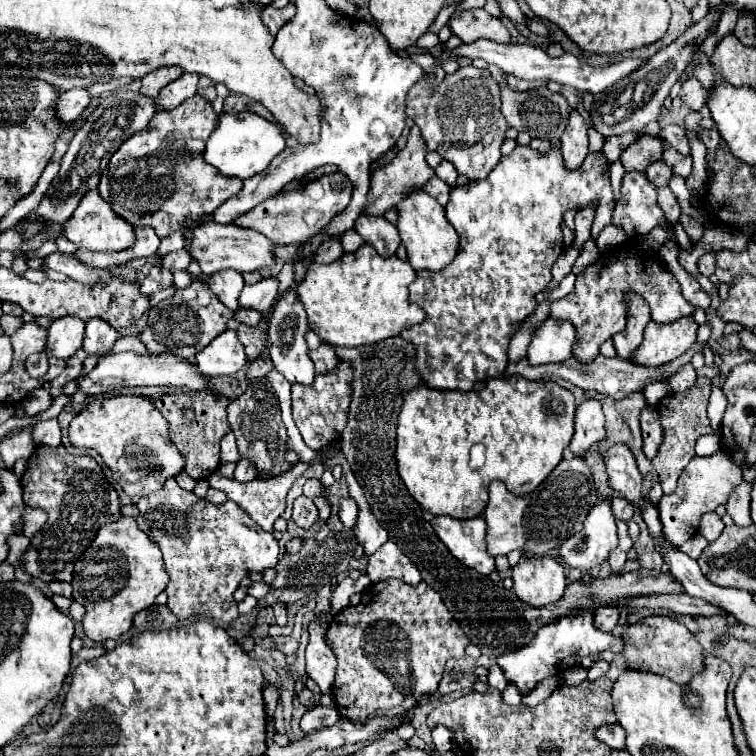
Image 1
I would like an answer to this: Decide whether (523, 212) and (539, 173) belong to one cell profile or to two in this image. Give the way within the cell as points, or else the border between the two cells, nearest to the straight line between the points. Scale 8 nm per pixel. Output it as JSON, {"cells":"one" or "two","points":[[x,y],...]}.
{"cells":"one","points":[[526,193]]}

